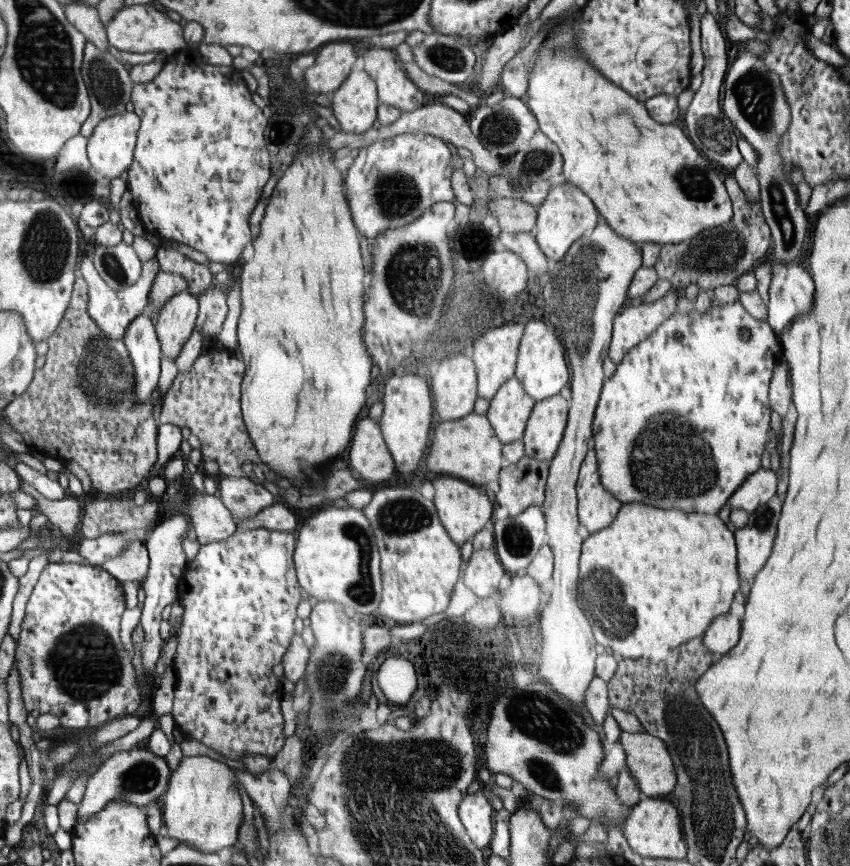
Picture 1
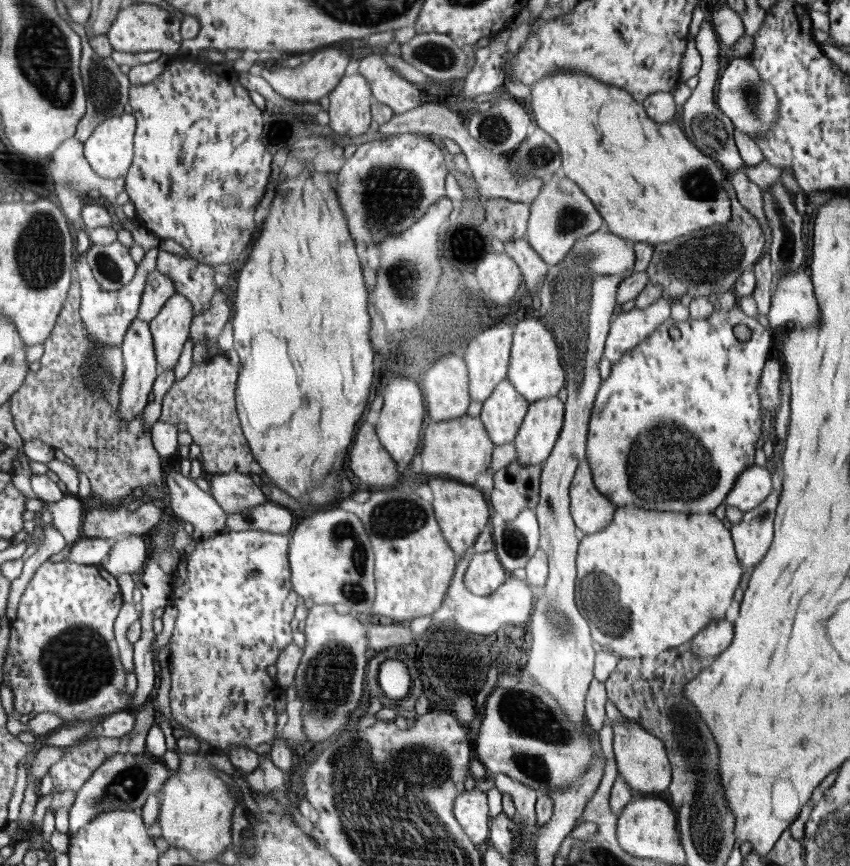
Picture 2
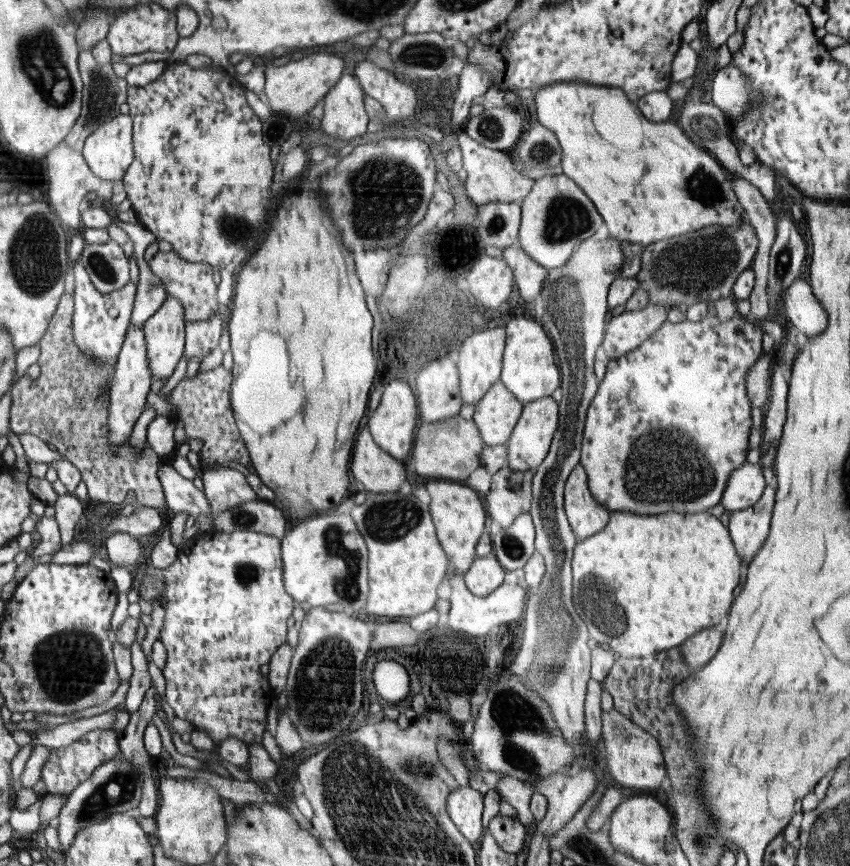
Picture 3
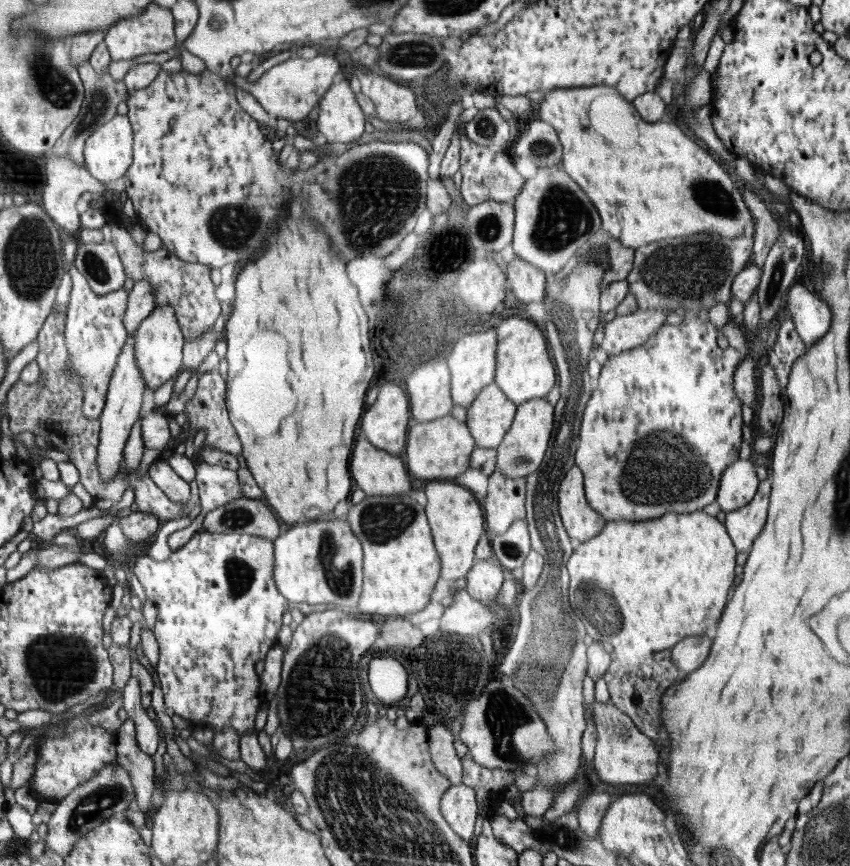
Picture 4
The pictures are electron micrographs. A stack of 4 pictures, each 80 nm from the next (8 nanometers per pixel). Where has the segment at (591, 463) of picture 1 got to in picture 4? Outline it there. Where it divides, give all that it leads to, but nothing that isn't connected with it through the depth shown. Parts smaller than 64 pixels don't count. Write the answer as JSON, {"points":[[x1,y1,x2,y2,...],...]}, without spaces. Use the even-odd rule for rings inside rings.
{"points":[[572,467,559,488,559,513,571,540,594,539,607,520,588,504,586,478,581,468]]}

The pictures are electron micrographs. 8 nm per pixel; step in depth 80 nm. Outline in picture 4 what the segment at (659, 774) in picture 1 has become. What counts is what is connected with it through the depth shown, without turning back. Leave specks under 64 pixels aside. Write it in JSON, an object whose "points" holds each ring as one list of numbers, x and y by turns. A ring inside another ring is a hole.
{"points":[[593,702,593,719,596,723,597,743,592,763,595,772,610,785,642,785,648,784,658,776,658,752,654,742,622,709,608,703]]}

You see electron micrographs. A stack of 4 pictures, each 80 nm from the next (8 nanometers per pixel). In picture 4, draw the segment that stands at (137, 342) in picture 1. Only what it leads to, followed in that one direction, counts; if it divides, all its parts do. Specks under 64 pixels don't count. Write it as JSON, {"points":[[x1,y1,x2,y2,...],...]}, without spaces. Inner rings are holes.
{"points":[[134,333,130,334,123,353,119,356,118,366,111,378,111,385,107,391,106,406,99,416,99,471,103,481,114,479,122,468,124,462,124,448,128,441,131,428,138,422,144,390,147,388,143,374,136,366]]}

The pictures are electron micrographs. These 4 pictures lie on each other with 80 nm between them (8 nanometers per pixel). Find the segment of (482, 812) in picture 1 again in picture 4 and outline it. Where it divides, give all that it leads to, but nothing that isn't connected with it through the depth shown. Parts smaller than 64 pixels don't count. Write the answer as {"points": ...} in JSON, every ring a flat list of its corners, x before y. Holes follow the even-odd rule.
{"points":[[464,784,450,786,443,795,442,814,448,825,464,840,472,840,479,817,479,802,475,790]]}

